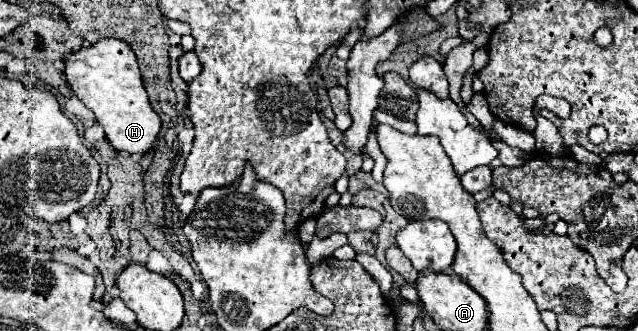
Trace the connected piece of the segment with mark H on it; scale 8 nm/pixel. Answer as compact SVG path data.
M106 37L96 45L72 53L66 59L64 73L74 95L96 115L96 121L104 127L106 137L116 151L142 157L156 147L162 121L150 105L136 55L126 41Z

